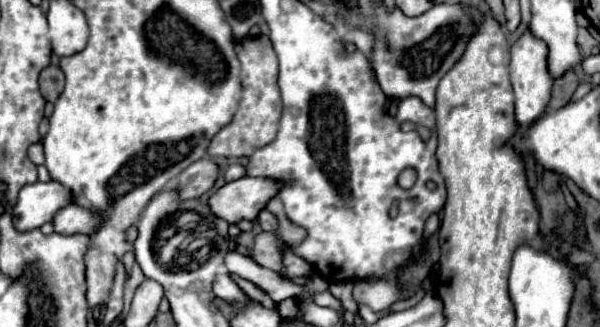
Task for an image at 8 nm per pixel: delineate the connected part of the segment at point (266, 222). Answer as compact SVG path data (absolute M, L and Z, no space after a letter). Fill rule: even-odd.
M267 209L259 213L259 217L257 217L257 223L261 225L261 229L263 229L263 231L277 233L277 229L279 229L279 221L277 221L277 217L275 217L273 213L269 213Z

